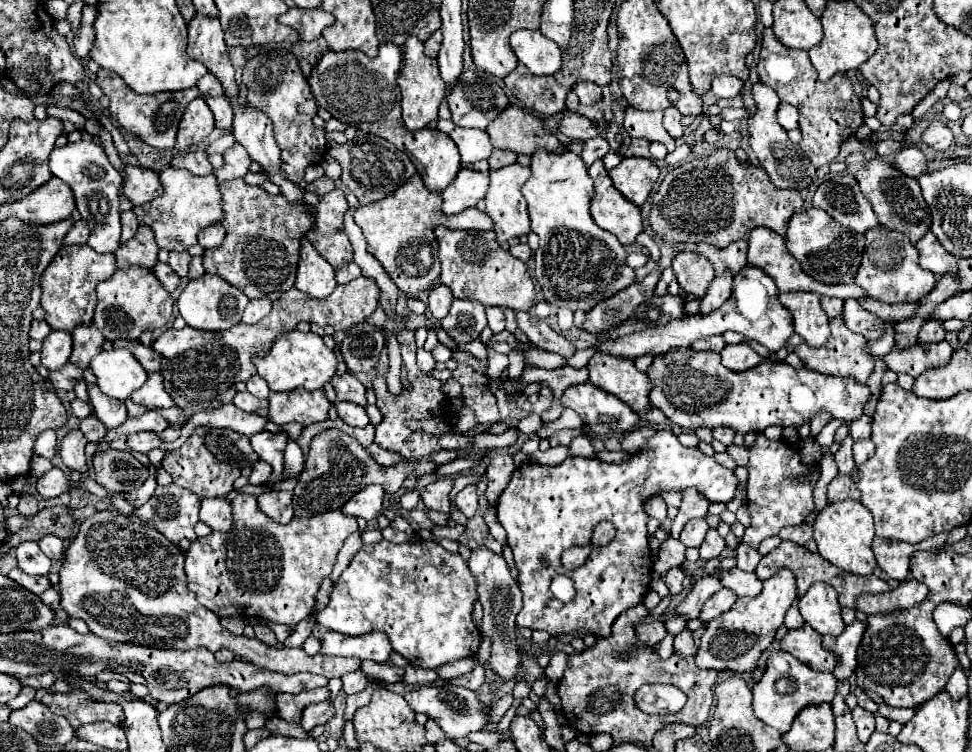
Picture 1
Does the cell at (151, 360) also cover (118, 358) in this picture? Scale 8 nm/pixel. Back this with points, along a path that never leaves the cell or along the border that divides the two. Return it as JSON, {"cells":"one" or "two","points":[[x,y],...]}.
{"cells":"two","points":[[104,350],[111,350],[112,348],[128,349],[133,353],[135,359],[143,365],[148,374]]}

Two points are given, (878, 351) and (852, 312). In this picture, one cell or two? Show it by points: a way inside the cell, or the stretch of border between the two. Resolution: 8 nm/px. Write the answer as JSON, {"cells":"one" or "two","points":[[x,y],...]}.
{"cells":"two","points":[[869,341],[880,339],[883,336],[883,333],[885,332],[886,322]]}

